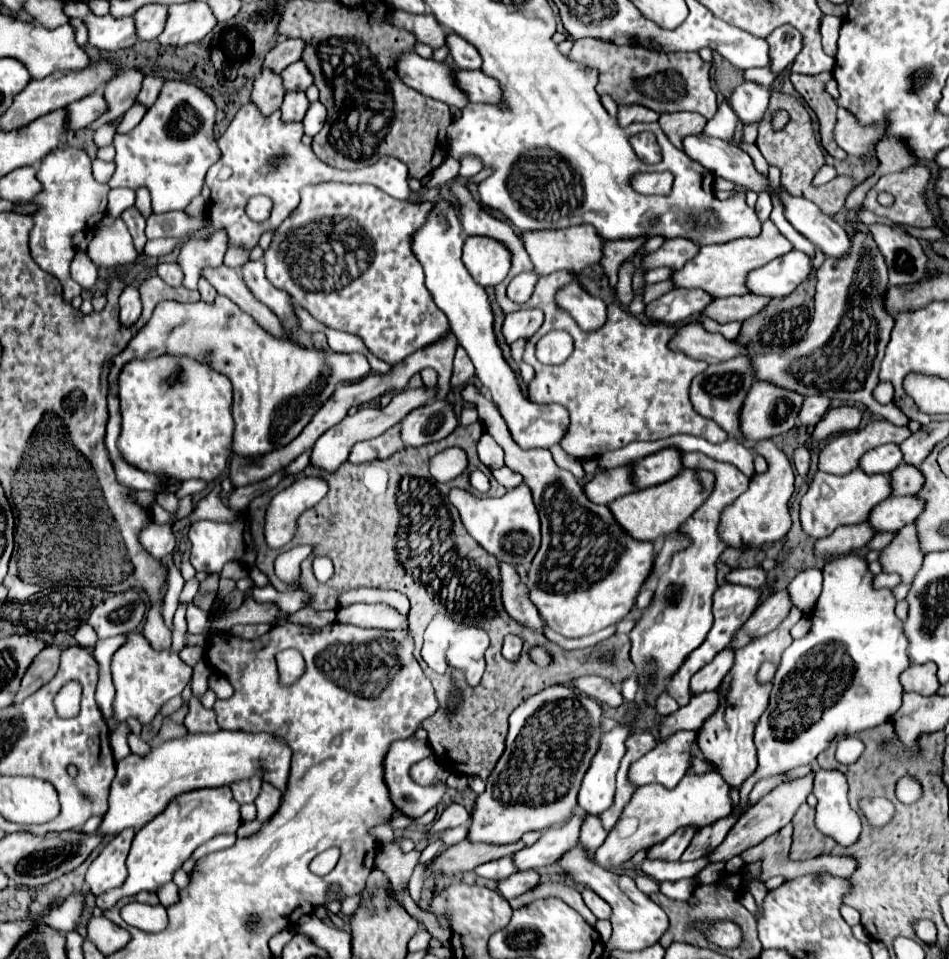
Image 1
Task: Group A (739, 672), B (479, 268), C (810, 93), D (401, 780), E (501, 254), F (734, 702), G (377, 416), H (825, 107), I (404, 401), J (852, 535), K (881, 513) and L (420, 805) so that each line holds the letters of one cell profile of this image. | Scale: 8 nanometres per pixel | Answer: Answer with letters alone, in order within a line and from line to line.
A F
B E
C H
D L
G I
J
K

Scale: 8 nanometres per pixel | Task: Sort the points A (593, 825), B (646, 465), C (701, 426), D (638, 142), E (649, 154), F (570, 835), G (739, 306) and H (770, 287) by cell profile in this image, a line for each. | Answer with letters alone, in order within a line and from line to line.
A
B
C
D E
F
G
H

